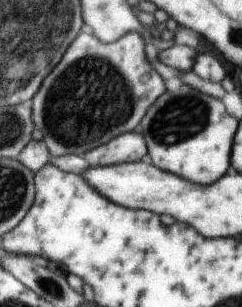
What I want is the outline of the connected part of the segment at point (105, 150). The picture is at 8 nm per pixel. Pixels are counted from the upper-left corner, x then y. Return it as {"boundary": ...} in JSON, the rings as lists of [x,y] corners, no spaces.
{"boundary":[[[125,132],[109,143],[84,154],[91,166],[112,166],[142,160],[148,154],[148,142],[142,133]]]}

